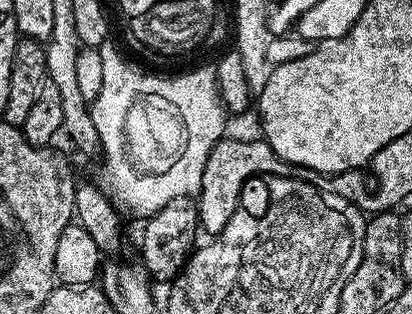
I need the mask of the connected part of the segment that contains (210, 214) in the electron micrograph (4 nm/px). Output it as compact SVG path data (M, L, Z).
M223 138L213 146L211 152L206 155L203 163L200 191L196 200L196 209L200 216L201 229L207 235L213 236L221 232L230 222L240 207L240 196L244 185L254 176L276 176L276 160L278 156L269 146L268 142L257 140L229 140Z

